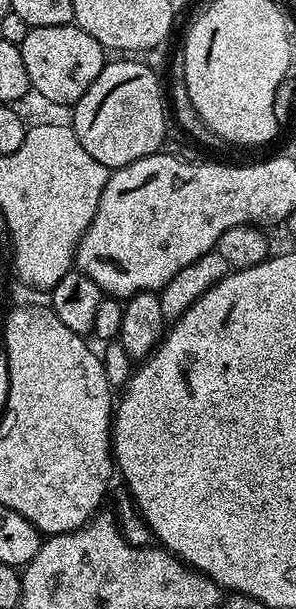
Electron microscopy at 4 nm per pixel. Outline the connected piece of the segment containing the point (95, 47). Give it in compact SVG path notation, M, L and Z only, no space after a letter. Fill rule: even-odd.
M32 26L25 40L18 43L21 60L25 60L25 72L29 72L31 89L36 90L58 104L72 105L97 80L105 65L105 47L80 26Z

